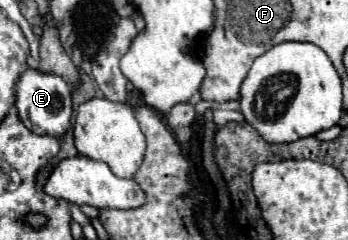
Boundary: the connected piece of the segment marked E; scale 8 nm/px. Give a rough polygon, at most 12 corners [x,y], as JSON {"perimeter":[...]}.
{"perimeter":[[28,68],[16,86],[22,124],[38,136],[70,130],[70,86]]}

